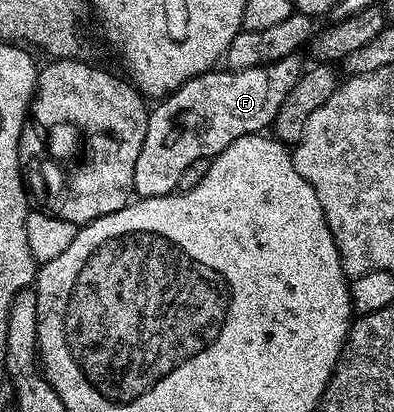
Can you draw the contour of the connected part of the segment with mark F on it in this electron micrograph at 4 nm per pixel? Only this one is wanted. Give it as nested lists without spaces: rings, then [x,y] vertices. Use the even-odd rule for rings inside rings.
[[[298,57],[282,58],[269,66],[254,66],[244,70],[216,68],[206,74],[191,78],[181,89],[173,91],[158,103],[159,106],[147,115],[147,131],[141,144],[141,152],[137,156],[137,168],[133,172],[134,193],[139,198],[165,196],[178,187],[181,172],[193,164],[193,160],[215,158],[233,140],[241,140],[241,136],[264,133],[274,123],[277,108],[285,104],[285,96],[297,84],[303,74],[304,63],[298,62]]]

